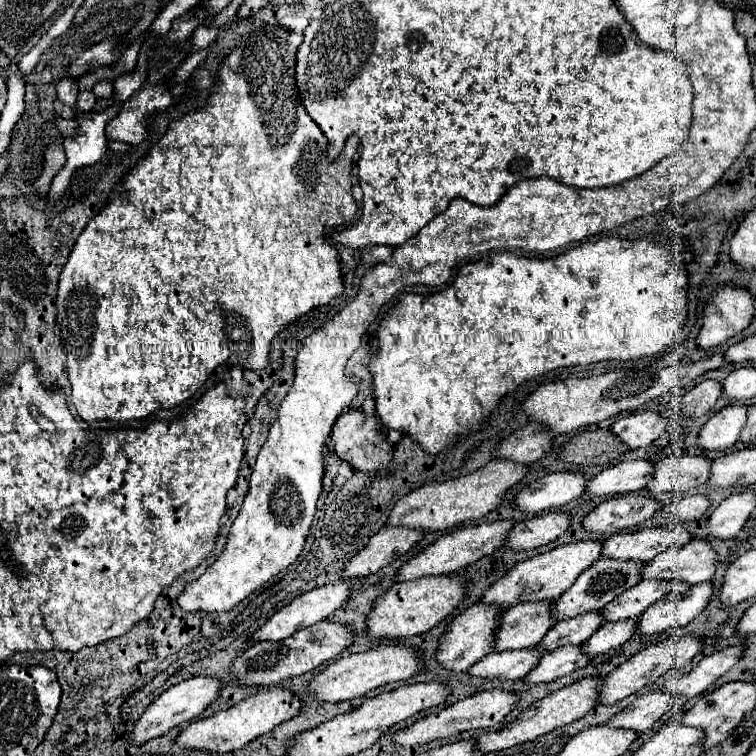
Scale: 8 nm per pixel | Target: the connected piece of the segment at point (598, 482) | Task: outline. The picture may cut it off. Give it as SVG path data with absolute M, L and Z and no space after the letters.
M646 459L624 461L610 469L600 471L588 481L588 493L594 497L604 495L620 495L620 493L634 493L642 491L648 485L648 477L652 477L656 463Z

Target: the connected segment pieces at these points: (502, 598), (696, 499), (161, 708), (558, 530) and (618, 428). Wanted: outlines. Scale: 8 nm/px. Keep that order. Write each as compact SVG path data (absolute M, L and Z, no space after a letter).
M578 541L578 543L566 543L558 545L556 549L536 555L532 559L526 559L518 563L514 569L510 569L502 579L498 579L482 597L484 603L498 603L502 607L518 605L520 601L548 601L558 599L574 581L576 577L586 571L592 563L600 559L602 541Z
M686 495L682 501L672 503L662 509L668 521L696 521L710 509L710 499L706 495Z
M190 677L190 679L170 687L160 697L156 697L154 703L150 703L150 707L142 713L138 725L132 731L132 743L142 745L144 741L148 741L152 737L160 737L182 723L190 723L216 701L216 697L220 695L220 687L222 687L222 679L218 679L218 677Z
M550 511L550 513L542 513L536 515L534 519L528 521L520 521L510 537L506 539L506 545L512 549L534 549L540 545L548 545L550 541L556 541L558 537L562 537L568 527L572 523L570 513L566 511Z
M640 411L640 413L632 413L632 415L626 415L626 417L620 417L612 425L612 431L628 447L638 449L638 447L646 447L654 439L658 439L666 431L668 423L670 423L670 419L664 417L662 413Z

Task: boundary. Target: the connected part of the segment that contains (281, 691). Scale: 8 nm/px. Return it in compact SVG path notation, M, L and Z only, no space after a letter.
M274 687L268 691L256 693L248 699L242 699L234 707L224 709L208 719L190 723L190 727L186 727L182 731L182 735L178 737L178 745L182 745L186 749L206 749L212 753L228 753L228 751L244 747L246 743L254 741L256 737L262 737L264 733L272 731L272 727L276 727L284 721L290 721L292 717L296 717L296 713L300 713L302 707L304 707L304 703L296 693L292 693L290 689L284 689L284 687Z

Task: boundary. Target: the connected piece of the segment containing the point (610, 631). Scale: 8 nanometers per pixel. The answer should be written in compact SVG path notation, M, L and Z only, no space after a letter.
M628 619L628 621L616 621L616 623L604 623L584 645L584 653L588 655L600 655L606 653L608 649L616 649L622 643L626 643L638 629L638 619Z

